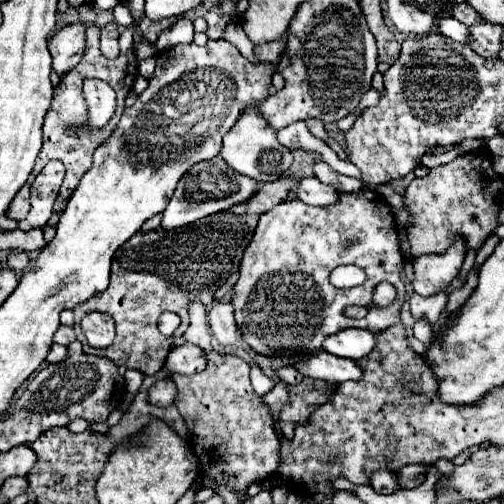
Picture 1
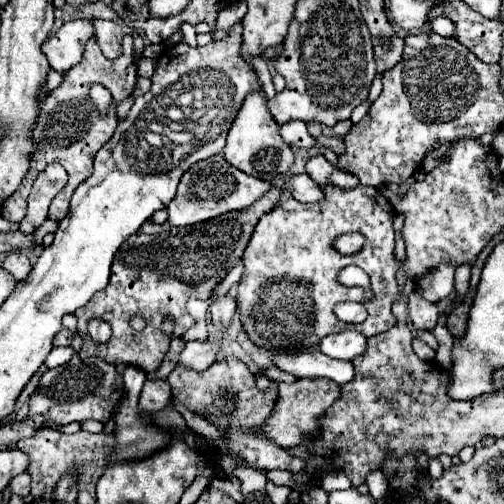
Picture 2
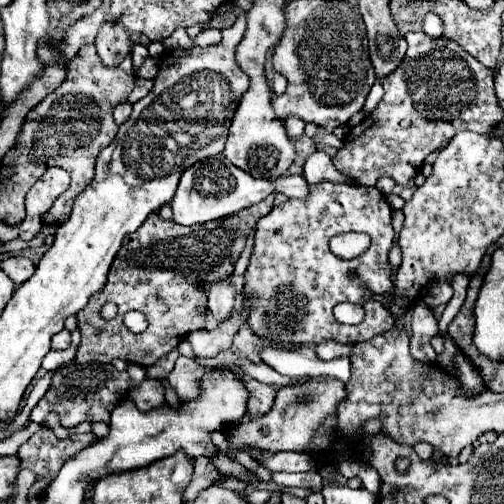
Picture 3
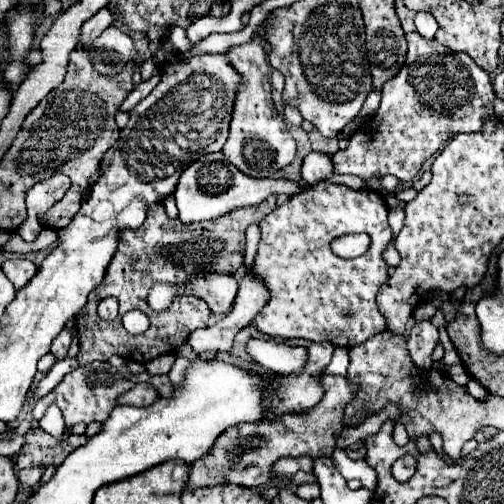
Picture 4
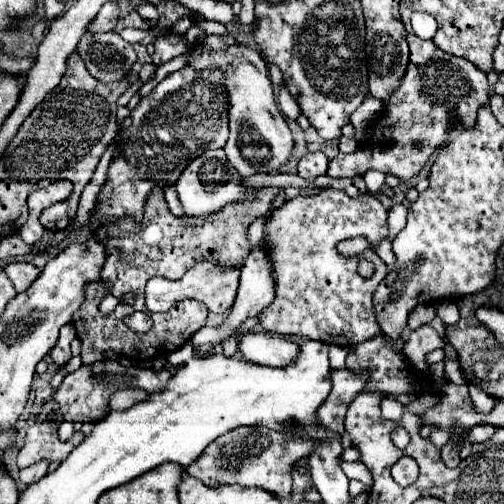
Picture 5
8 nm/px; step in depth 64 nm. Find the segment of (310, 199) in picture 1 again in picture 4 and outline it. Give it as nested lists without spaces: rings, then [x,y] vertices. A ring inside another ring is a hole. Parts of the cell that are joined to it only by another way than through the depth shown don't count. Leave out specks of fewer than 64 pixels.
[[[222,152],[204,154],[200,160],[192,162],[180,176],[178,184],[176,184],[176,206],[180,210],[178,218],[184,224],[192,224],[192,222],[202,222],[202,220],[214,220],[216,216],[228,214],[236,208],[244,208],[244,206],[254,206],[260,204],[264,198],[268,198],[270,194],[286,194],[286,196],[294,196],[298,192],[298,184],[288,182],[288,180],[272,180],[272,178],[264,178],[264,180],[256,180],[250,176],[244,176],[234,164],[228,164],[228,160],[222,158]]]

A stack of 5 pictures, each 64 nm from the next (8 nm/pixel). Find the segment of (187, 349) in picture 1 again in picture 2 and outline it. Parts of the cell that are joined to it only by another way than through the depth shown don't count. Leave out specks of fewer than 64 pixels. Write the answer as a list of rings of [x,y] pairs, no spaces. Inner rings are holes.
[[[190,340],[190,342],[186,342],[178,362],[182,366],[188,366],[188,368],[194,368],[200,372],[216,362],[218,350],[220,350],[220,344],[214,340]]]

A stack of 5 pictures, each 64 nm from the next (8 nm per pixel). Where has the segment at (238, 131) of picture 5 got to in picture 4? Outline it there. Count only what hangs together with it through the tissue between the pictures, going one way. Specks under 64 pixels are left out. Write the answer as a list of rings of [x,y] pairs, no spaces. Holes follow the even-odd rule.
[[[262,26],[258,30],[258,36],[242,46],[232,46],[228,50],[228,62],[236,68],[240,74],[240,88],[236,90],[236,104],[232,112],[230,122],[230,136],[222,148],[228,162],[232,162],[240,172],[252,178],[270,178],[268,172],[282,170],[288,166],[296,156],[296,142],[290,136],[290,130],[284,122],[284,118],[278,114],[272,102],[272,84],[270,80],[270,64],[266,60],[264,52],[264,38],[262,38]]]

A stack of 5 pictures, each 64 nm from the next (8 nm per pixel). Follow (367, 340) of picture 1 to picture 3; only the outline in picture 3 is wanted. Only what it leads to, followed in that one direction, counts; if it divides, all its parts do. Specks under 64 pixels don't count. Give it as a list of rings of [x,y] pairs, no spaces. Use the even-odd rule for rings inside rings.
[[[326,340],[322,344],[318,344],[314,348],[316,356],[320,356],[320,360],[332,360],[336,356],[350,356],[352,354],[352,348],[354,344],[340,344],[340,342],[332,342],[332,340]]]

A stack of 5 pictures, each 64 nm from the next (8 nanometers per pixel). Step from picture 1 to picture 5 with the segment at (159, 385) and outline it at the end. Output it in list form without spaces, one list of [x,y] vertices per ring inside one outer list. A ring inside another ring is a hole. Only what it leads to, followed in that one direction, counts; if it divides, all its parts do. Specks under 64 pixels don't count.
[[[126,388],[126,390],[120,390],[120,392],[114,392],[112,394],[112,400],[110,400],[108,408],[110,410],[126,410],[132,404],[142,402],[146,398],[148,398],[148,394],[144,390],[140,390],[140,388],[134,388],[134,390],[132,388]]]

